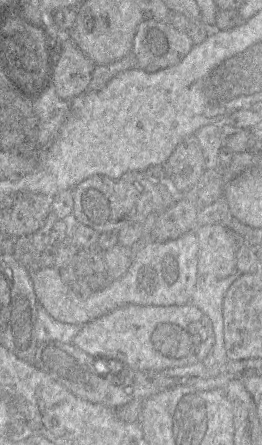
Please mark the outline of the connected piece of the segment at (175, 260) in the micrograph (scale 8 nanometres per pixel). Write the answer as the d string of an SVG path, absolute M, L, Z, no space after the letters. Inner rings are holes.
M195 231L167 242L150 241L133 252L133 262L126 273L112 280L104 289L88 298L77 296L61 279L54 266L33 273L33 287L38 303L49 315L63 323L85 325L125 305L184 305L190 303L198 280L198 239Z

